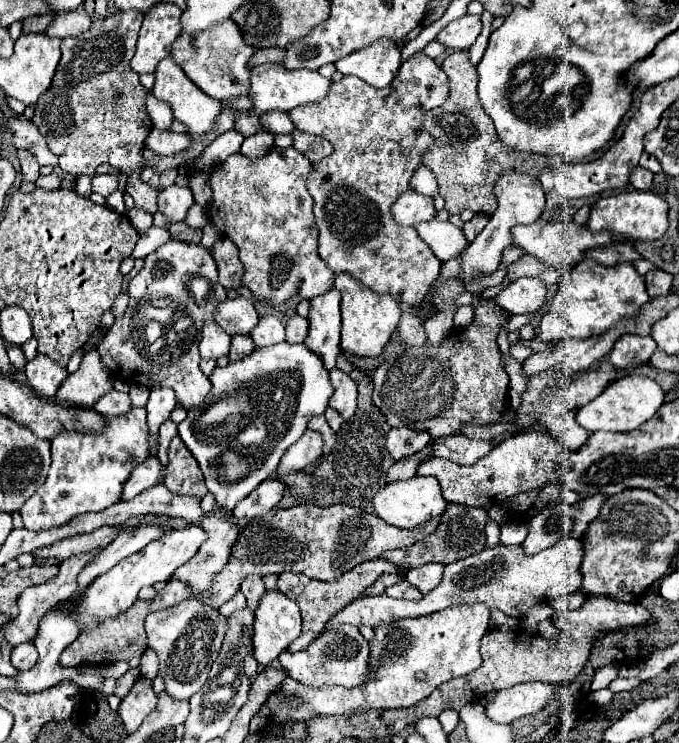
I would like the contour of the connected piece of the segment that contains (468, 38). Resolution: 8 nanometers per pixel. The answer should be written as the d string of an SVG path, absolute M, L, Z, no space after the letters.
M463 15L461 19L455 19L445 29L441 29L439 35L435 37L435 41L445 45L447 49L465 51L475 43L479 33L481 33L479 17L477 15Z

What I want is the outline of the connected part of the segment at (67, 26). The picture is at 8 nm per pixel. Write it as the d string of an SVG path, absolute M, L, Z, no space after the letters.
M83 9L81 11L67 11L67 13L57 13L45 33L49 37L65 39L65 37L75 37L75 35L85 33L89 29L89 25L91 25L91 17Z

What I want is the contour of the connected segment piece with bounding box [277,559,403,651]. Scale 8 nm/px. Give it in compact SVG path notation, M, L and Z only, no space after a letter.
M373 559L373 561L365 561L365 563L359 563L357 567L353 567L351 571L347 571L343 577L335 579L335 581L313 581L305 575L299 575L299 573L281 573L279 575L279 581L277 581L277 589L287 595L289 599L293 599L299 607L301 607L301 617L303 617L303 631L301 635L295 639L295 643L291 643L291 647L287 647L289 651L299 651L303 647L307 647L307 643L319 635L319 631L323 631L325 623L337 615L343 607L347 607L349 603L353 603L355 599L359 599L381 575L385 573L393 573L397 575L399 571L403 571L401 565L395 565L391 561L385 561L385 559Z

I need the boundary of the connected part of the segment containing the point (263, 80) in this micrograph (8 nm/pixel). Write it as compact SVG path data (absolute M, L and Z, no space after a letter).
M259 65L251 69L251 79L249 79L249 93L247 97L253 103L253 111L255 115L263 115L267 111L291 111L299 105L307 105L311 101L319 101L323 99L323 95L327 93L331 81L321 77L317 71L307 71L307 69L295 69L295 71L287 71L281 65Z

